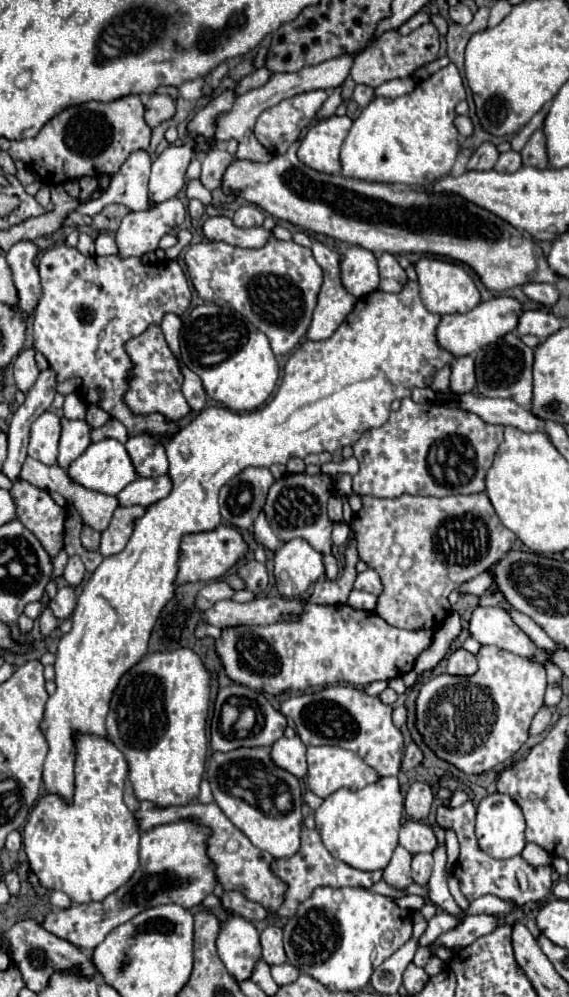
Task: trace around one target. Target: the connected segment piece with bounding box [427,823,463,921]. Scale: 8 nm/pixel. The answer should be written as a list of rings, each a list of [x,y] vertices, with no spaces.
[[[433,823],[431,829],[437,835],[437,847],[433,851],[435,865],[433,865],[433,875],[429,879],[429,901],[433,901],[437,907],[441,907],[445,913],[451,913],[453,917],[459,917],[463,921],[463,909],[455,903],[447,889],[447,873],[445,873],[445,863],[447,863],[447,847],[445,847],[445,831]]]

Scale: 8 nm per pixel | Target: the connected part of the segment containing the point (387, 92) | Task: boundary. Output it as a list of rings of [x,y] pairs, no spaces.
[[[411,77],[391,79],[375,89],[375,97],[401,97],[401,95],[411,93],[413,87],[415,87],[415,81]]]

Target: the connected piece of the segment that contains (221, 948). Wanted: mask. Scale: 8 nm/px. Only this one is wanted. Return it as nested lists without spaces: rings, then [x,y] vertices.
[[[241,917],[223,921],[223,929],[217,937],[217,951],[227,971],[237,981],[251,979],[251,973],[261,959],[259,933],[249,921]]]

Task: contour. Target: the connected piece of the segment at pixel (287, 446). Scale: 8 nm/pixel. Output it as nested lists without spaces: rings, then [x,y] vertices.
[[[409,281],[399,293],[373,291],[359,299],[351,315],[347,315],[347,321],[343,321],[343,325],[329,339],[305,341],[293,351],[285,365],[285,377],[279,391],[257,413],[235,413],[227,407],[207,407],[193,421],[189,421],[187,427],[179,429],[177,435],[163,439],[173,491],[169,497],[149,505],[147,513],[135,523],[135,531],[121,553],[103,559],[77,599],[71,619],[73,629],[63,635],[57,645],[57,691],[49,697],[41,721],[41,733],[49,743],[43,767],[47,793],[59,793],[59,797],[67,797],[67,801],[71,801],[71,793],[75,793],[75,737],[71,737],[71,733],[95,733],[97,737],[107,737],[105,717],[109,713],[111,693],[115,691],[115,685],[119,685],[123,673],[127,673],[135,661],[145,657],[151,629],[163,605],[174,597],[173,581],[177,575],[181,535],[211,531],[221,523],[217,505],[219,489],[245,467],[271,467],[273,463],[287,463],[291,457],[305,459],[309,453],[333,453],[347,445],[355,445],[367,429],[383,427],[395,399],[409,397],[417,385],[429,387],[433,375],[453,363],[453,353],[447,353],[447,349],[435,341],[439,321],[441,315],[433,315],[425,309],[419,297],[417,281]]]

